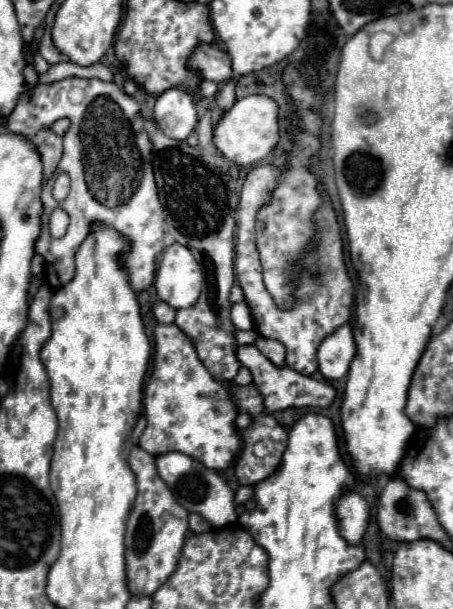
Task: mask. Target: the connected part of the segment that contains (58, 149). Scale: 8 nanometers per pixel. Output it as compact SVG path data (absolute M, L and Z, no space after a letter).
M41 129L31 143L37 147L39 155L41 155L41 163L43 163L43 181L47 181L53 171L57 169L57 163L61 159L63 153L63 145L61 145L61 137L51 133L49 129Z

